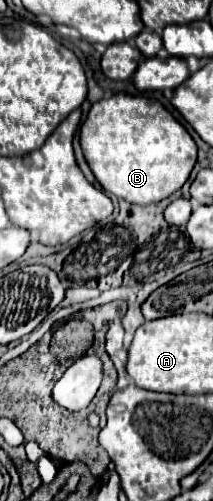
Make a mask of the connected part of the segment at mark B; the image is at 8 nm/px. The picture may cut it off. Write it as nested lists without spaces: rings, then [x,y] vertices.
[[[118,93],[92,105],[80,129],[84,157],[106,193],[148,205],[176,193],[196,163],[196,143],[186,127],[156,99]]]

